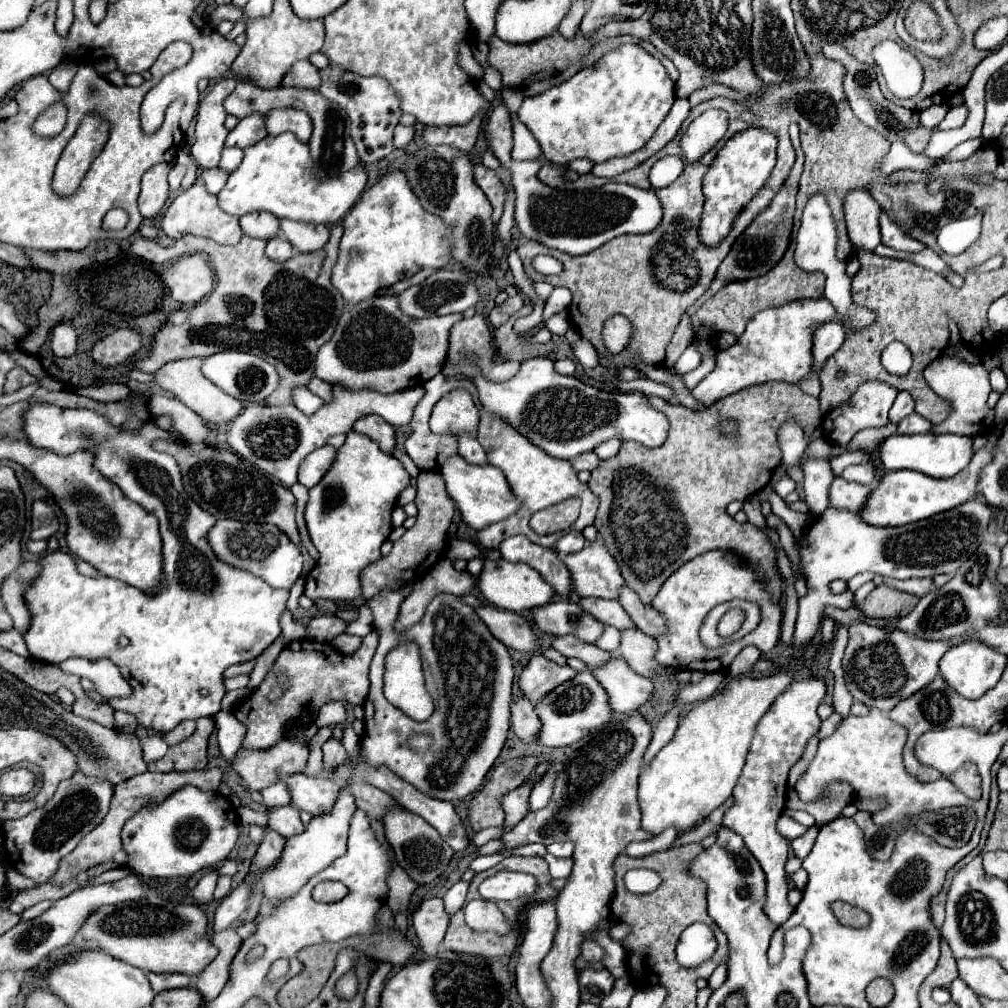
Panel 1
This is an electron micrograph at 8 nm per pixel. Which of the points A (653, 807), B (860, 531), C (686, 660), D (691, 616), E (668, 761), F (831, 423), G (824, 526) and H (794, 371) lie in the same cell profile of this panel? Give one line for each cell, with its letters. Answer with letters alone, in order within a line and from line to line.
A E
B G
C D
F
H

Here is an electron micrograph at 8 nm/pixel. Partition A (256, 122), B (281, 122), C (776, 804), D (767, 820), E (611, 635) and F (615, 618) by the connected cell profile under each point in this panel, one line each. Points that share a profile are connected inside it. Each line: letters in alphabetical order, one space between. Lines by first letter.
A
B
C D
E
F

